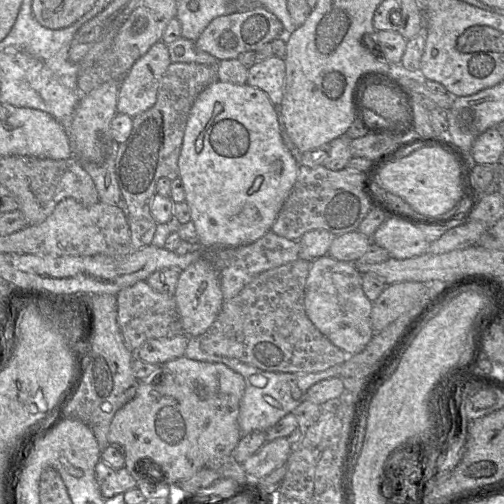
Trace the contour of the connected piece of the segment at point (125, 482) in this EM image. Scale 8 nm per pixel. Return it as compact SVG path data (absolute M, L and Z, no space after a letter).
M99 460L95 466L95 478L105 499L137 487L137 482L125 467L114 469Z

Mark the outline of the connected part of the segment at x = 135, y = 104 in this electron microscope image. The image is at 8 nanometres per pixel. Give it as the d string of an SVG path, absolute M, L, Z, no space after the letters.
M153 44L121 79L117 113L133 118L154 106L161 78L171 63L167 44Z

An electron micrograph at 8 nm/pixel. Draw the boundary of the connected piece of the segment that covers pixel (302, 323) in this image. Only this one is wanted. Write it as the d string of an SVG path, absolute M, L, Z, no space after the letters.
M298 259L265 271L234 298L223 301L216 320L198 336L201 349L268 372L317 373L343 364L348 355L314 326L305 311L305 285L311 262Z

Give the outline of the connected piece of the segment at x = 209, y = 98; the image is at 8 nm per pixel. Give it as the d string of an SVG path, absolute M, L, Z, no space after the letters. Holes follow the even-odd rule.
M220 80L207 86L198 95L189 112L178 159L179 178L181 178L183 183L185 202L190 208L190 217L199 237L199 245L204 248L211 246L238 247L251 244L264 236L271 230L283 204L293 189L298 177L299 166L299 163L283 142L277 112L263 90L252 87L247 83L239 85L222 82ZM277 161L282 162L282 170L280 173L272 172L272 165Z

